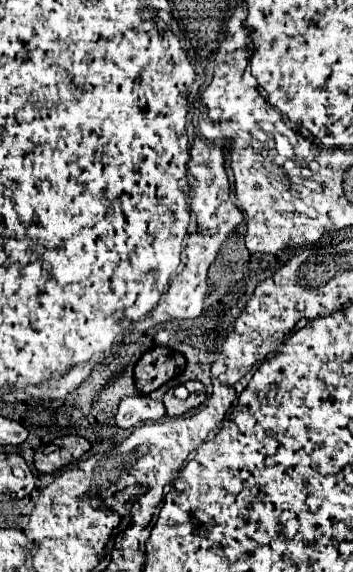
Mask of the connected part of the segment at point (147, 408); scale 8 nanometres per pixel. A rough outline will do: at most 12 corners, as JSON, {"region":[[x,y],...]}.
{"region":[[127,396],[117,410],[117,426],[165,416],[163,402],[149,396]]}

